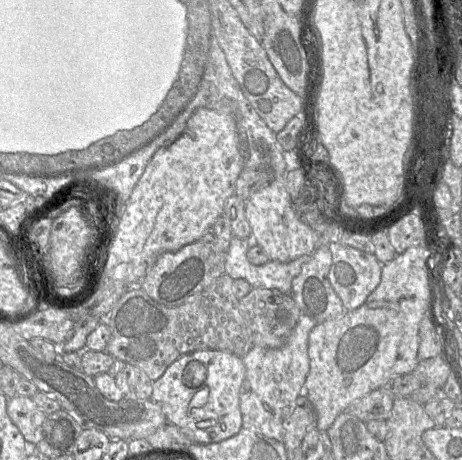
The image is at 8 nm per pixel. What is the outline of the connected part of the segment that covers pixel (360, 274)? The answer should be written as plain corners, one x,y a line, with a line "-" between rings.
340,242
329,245
332,265
328,278
346,310
360,307
379,285
382,264
374,254

